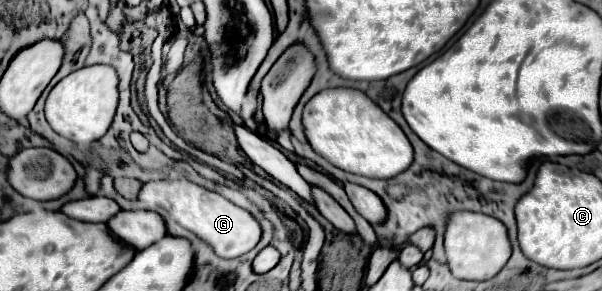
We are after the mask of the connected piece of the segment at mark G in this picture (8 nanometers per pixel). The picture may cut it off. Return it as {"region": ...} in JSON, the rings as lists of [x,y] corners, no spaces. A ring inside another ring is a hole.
{"region":[[[165,180],[163,184],[147,182],[147,184],[143,184],[143,188],[139,192],[139,202],[143,202],[143,204],[161,202],[161,206],[163,206],[159,210],[161,214],[171,216],[179,226],[183,226],[185,230],[189,230],[197,238],[201,238],[205,244],[209,244],[219,258],[239,258],[245,252],[249,252],[251,248],[255,248],[255,244],[261,238],[261,228],[249,212],[241,210],[239,206],[231,204],[223,196],[209,192],[189,180]]]}

